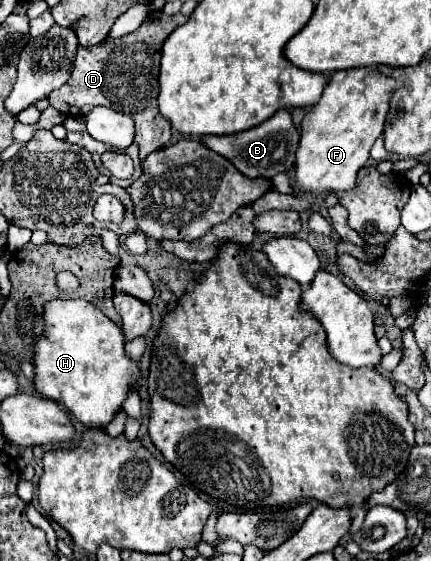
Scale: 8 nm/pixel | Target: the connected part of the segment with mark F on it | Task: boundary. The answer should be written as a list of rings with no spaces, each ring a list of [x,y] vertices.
[[[375,67],[343,69],[331,75],[319,105],[309,109],[301,123],[301,139],[295,153],[295,187],[301,193],[319,197],[357,187],[357,173],[369,161],[369,151],[383,133],[389,95],[397,87],[397,81],[379,75]]]

